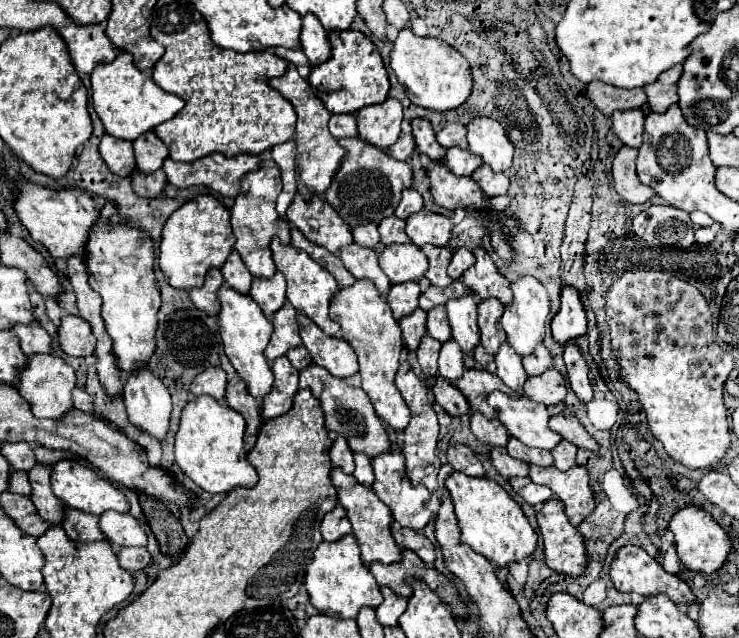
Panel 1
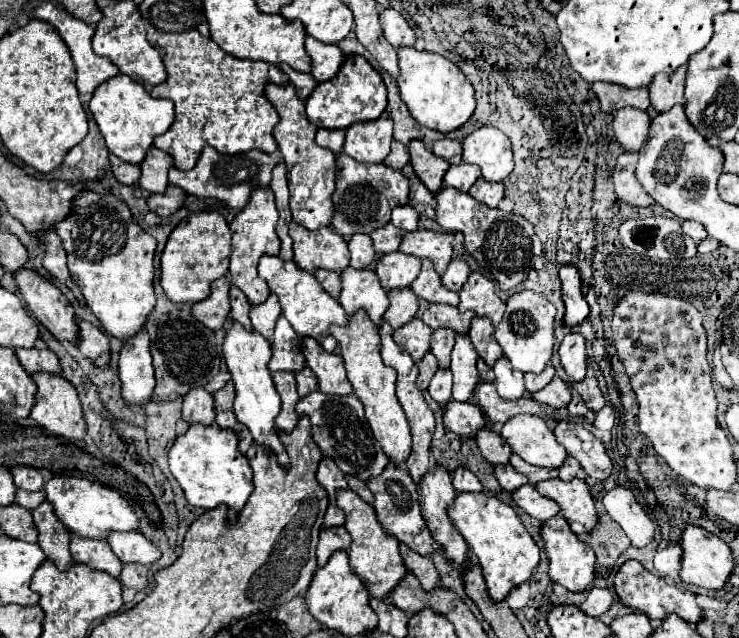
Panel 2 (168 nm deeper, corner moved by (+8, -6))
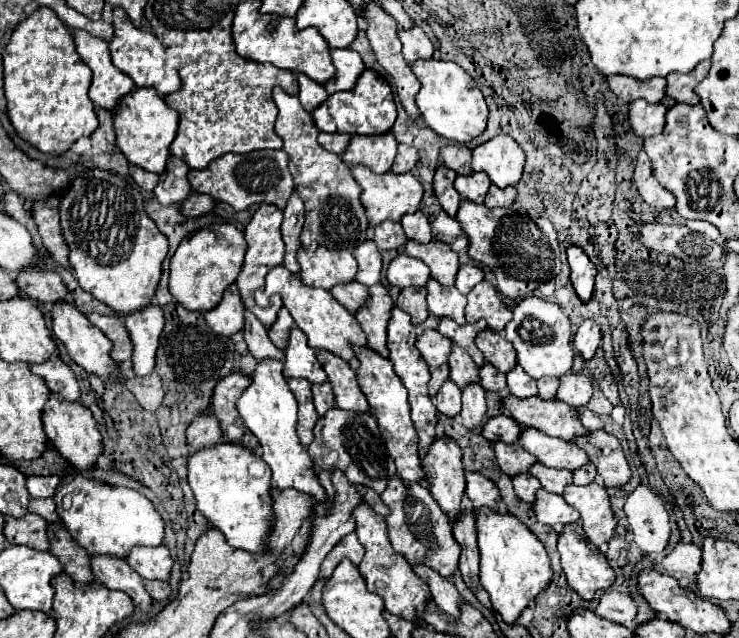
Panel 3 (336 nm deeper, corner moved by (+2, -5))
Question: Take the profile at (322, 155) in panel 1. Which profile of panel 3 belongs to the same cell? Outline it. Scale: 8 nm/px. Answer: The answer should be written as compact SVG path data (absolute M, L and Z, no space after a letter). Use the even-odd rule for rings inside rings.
M274 88L272 92L274 102L278 106L276 118L276 134L284 140L284 152L290 156L290 172L294 176L294 188L298 190L304 208L306 208L306 222L302 228L302 246L326 246L326 248L340 248L350 244L350 248L358 242L364 242L368 220L364 208L360 204L360 186L354 182L350 168L342 162L338 154L330 154L322 146L318 146L318 128L312 122L312 116L300 104L298 96L286 94L282 88Z

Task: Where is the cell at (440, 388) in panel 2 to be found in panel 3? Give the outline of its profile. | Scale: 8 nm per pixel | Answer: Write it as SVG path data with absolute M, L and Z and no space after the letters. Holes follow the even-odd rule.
M446 380L442 384L442 388L438 390L436 408L438 408L438 412L442 412L450 418L460 412L460 388L452 380Z

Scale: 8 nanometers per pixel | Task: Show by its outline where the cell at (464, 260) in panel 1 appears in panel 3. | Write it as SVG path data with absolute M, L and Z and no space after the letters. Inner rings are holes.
M468 264L468 266L460 266L458 274L456 274L456 282L454 286L462 292L462 294L468 294L478 282L484 280L484 272L474 266L474 264Z

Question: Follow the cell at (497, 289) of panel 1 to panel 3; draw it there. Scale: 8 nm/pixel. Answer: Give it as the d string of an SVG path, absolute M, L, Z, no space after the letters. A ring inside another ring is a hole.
M488 280L474 286L474 290L470 290L470 294L468 294L466 322L474 324L480 318L484 318L488 322L490 330L498 330L498 332L512 318L512 310L500 300L496 288Z

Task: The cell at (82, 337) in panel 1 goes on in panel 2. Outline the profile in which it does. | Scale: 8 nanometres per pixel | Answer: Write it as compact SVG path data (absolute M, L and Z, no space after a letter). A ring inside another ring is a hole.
M78 321L78 327L80 327L80 343L78 343L78 349L98 367L104 367L110 363L110 339L108 335L88 323L88 321Z

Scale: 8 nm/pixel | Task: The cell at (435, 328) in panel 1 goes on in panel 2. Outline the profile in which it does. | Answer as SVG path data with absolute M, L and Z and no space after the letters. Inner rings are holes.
M440 329L440 331L432 333L432 353L438 359L438 365L444 369L450 367L450 353L454 349L454 343L456 343L454 331Z

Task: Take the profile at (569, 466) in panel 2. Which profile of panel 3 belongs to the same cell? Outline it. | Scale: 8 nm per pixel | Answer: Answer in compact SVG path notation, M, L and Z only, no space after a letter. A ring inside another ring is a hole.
M592 464L580 466L572 474L574 474L574 484L590 484L594 480L594 476L596 476L596 468Z

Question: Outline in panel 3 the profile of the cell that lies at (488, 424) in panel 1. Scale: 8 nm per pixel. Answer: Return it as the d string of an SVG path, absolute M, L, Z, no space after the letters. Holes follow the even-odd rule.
M496 442L494 452L496 452L496 460L498 460L500 470L508 476L528 472L528 468L536 462L536 458L530 452L526 452L520 444Z

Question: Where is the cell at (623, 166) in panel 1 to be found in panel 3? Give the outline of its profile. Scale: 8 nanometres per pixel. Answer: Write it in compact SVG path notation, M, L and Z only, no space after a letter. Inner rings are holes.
M640 152L638 154L638 160L636 160L636 168L634 168L634 184L640 192L640 196L644 198L644 202L648 206L654 206L654 208L674 208L676 204L676 198L666 190L662 188L654 176L650 174L650 160L646 156L646 152Z

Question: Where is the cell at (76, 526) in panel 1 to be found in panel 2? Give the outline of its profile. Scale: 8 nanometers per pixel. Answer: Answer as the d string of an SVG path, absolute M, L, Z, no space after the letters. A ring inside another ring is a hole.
M72 535L70 553L72 553L74 563L88 565L90 569L104 571L104 573L112 575L114 579L120 579L122 563L110 551L110 547L108 547L106 541L98 541L98 539L76 539L76 535Z

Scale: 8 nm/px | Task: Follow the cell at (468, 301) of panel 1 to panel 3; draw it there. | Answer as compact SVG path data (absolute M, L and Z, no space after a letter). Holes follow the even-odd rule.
M470 382L462 388L462 418L464 426L468 430L476 430L486 420L486 400L484 400L484 388L480 382Z

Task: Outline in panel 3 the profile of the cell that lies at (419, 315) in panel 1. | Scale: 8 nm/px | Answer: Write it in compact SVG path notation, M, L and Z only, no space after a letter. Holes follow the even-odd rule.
M424 330L416 338L416 348L420 350L420 354L426 360L426 364L430 368L436 368L436 366L446 364L450 348L452 348L452 342L450 342L450 338L442 336L438 330Z

